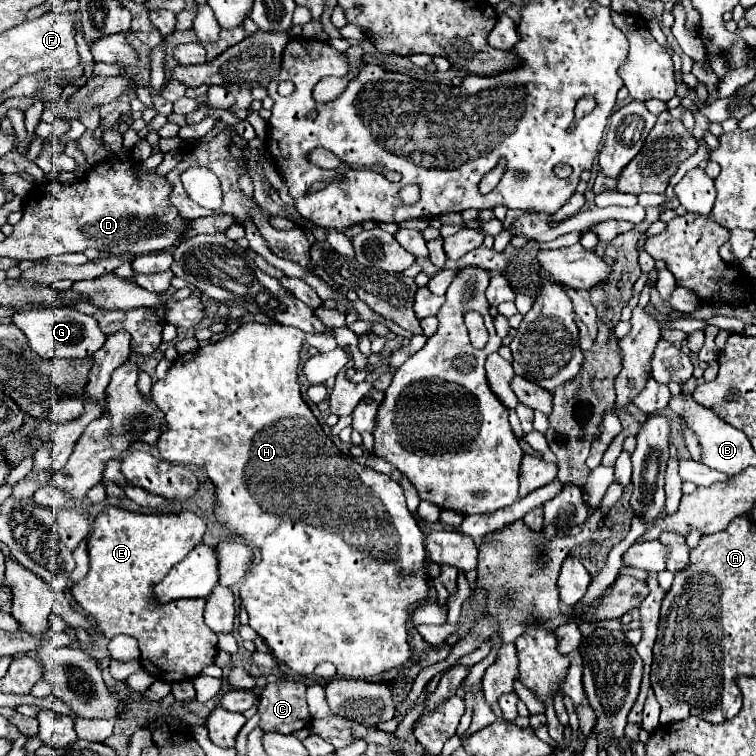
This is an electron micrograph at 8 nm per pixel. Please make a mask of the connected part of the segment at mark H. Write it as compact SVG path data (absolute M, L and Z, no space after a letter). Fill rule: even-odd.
M246 323L240 325L230 337L218 343L210 343L198 351L180 355L172 367L168 369L168 375L152 385L152 399L164 413L168 421L168 431L160 435L158 449L162 459L170 463L180 465L200 465L206 469L210 481L214 483L214 515L216 521L226 527L230 533L244 537L246 541L260 547L262 561L250 569L246 575L246 581L240 587L240 599L242 607L248 611L250 627L264 639L268 649L286 663L292 671L300 675L310 675L318 663L330 661L338 667L338 677L348 679L368 679L382 671L400 669L410 661L410 647L406 641L408 621L410 613L416 605L426 601L428 597L428 583L426 575L422 571L424 567L424 547L422 547L422 531L418 529L416 519L406 507L404 491L402 487L392 481L388 475L382 475L370 467L362 467L352 457L344 455L334 441L322 431L320 423L304 403L300 395L298 385L298 363L300 363L300 351L302 343L298 341L296 327L284 327L284 325L260 325L260 323ZM398 569L412 571L412 575L398 575Z

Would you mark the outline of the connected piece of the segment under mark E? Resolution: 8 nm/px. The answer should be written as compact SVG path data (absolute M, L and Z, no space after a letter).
M108 505L92 523L88 543L88 557L90 557L90 571L84 579L80 579L72 587L74 599L80 603L80 607L96 619L96 625L100 631L112 639L118 633L128 633L138 639L140 645L140 661L142 667L156 679L162 681L184 681L194 679L200 675L200 671L214 663L216 657L216 633L204 625L204 599L182 599L172 601L168 605L152 605L152 589L154 585L164 579L164 575L180 563L200 541L206 531L206 523L194 515L192 511L182 513L134 513L134 511L122 511L120 507Z

